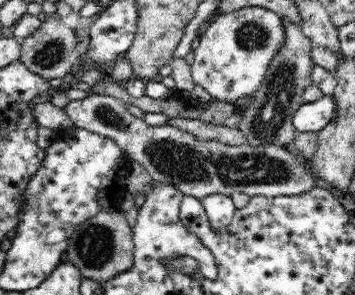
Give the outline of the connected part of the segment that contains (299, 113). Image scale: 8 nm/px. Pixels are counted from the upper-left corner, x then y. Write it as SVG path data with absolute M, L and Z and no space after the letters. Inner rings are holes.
M322 96L322 99L312 103L303 103L293 115L293 126L300 132L319 132L331 122L336 113L336 102L333 96Z

